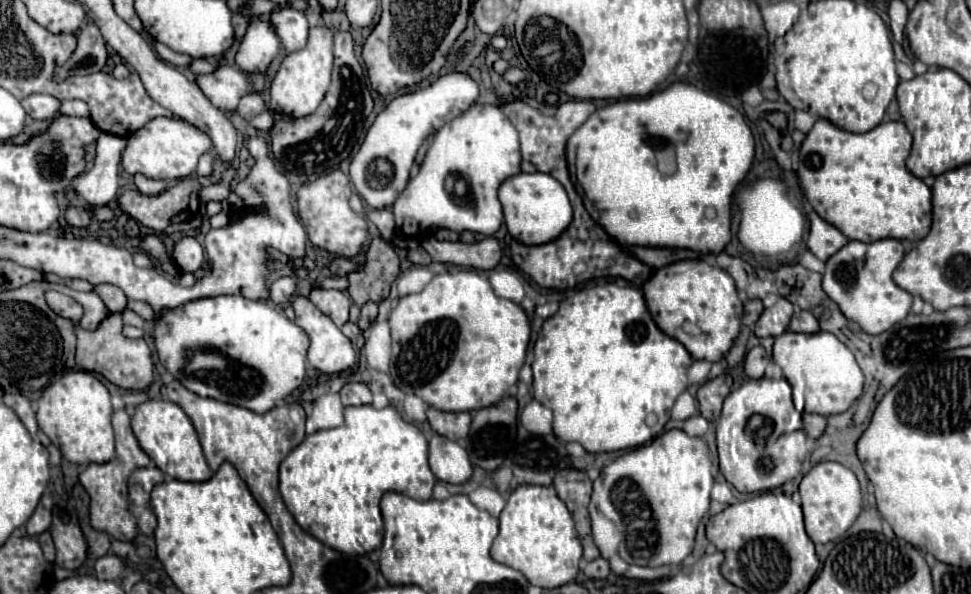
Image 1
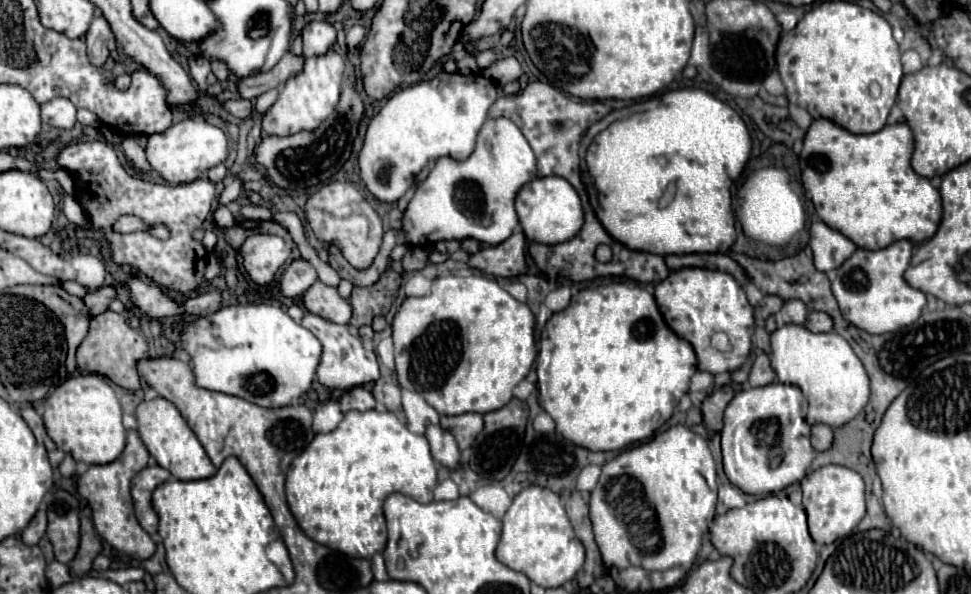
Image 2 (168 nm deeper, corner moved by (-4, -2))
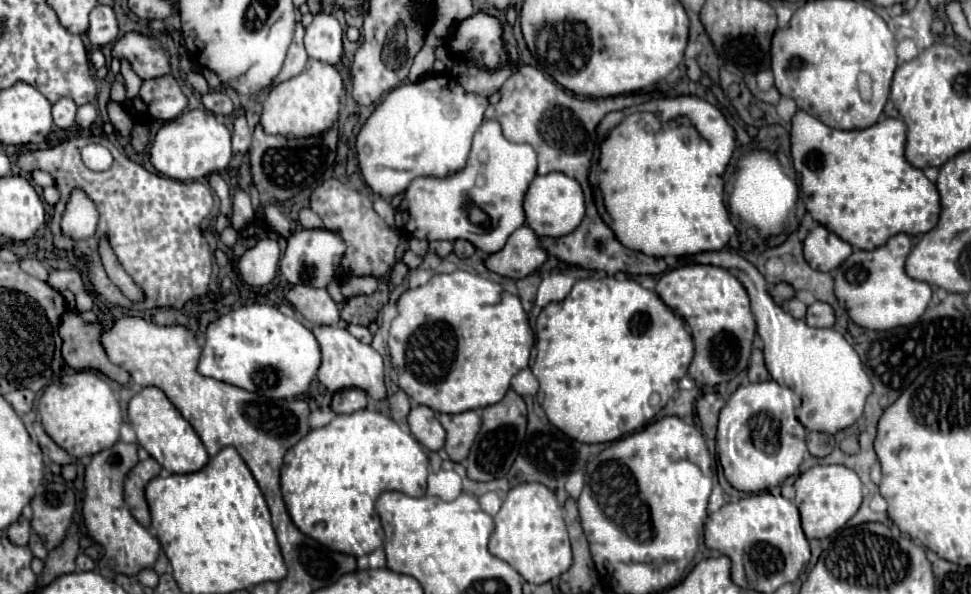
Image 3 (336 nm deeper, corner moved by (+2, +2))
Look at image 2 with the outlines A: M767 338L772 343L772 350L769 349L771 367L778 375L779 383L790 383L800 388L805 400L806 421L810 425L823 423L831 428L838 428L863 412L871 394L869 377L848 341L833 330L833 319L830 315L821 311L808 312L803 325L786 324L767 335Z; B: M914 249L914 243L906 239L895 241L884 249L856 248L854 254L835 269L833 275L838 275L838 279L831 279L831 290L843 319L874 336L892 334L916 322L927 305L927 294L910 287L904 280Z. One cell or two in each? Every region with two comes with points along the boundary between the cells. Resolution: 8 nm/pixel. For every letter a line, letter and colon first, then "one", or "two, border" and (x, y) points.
A: two, border (802, 326), (813, 332), (832, 330)
B: one

